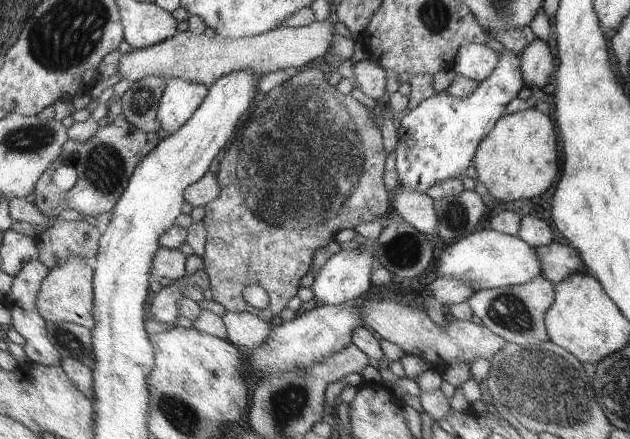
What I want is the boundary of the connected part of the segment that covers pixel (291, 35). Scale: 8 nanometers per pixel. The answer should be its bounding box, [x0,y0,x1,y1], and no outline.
[120,21,336,87]

